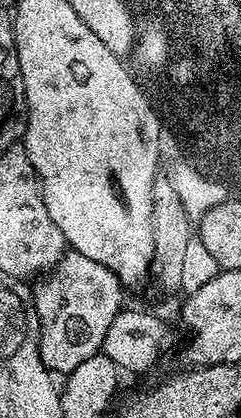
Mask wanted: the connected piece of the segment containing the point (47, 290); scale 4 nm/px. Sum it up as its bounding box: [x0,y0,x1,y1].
[33,251,125,375]

